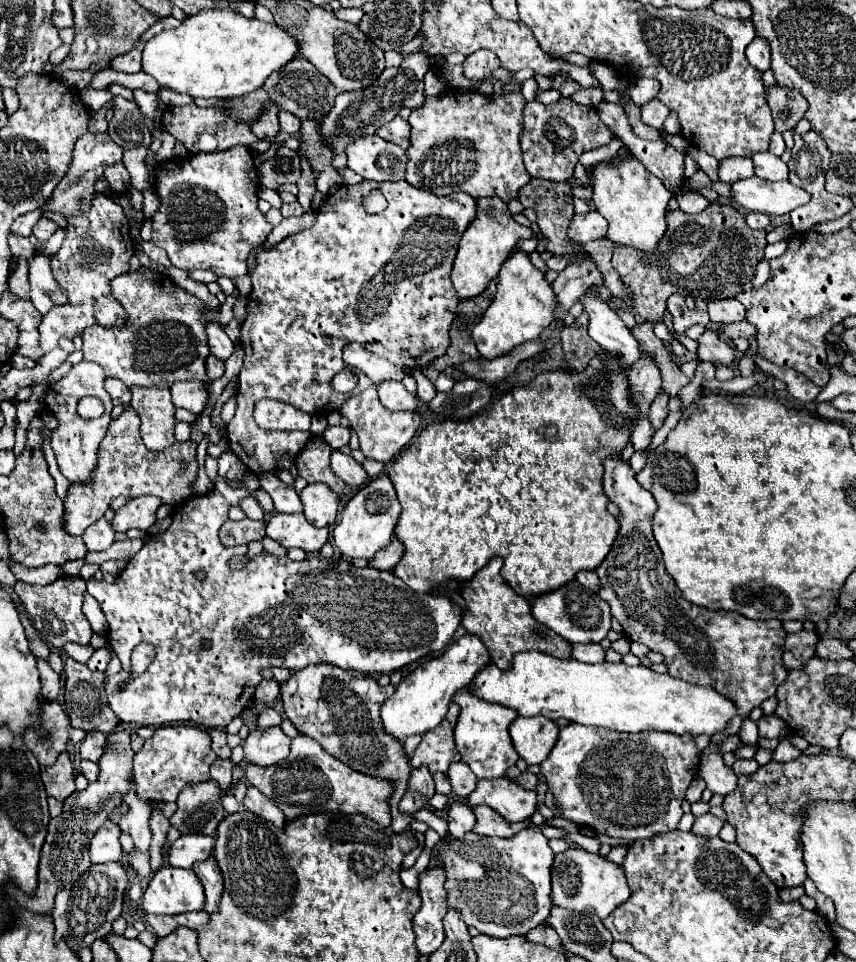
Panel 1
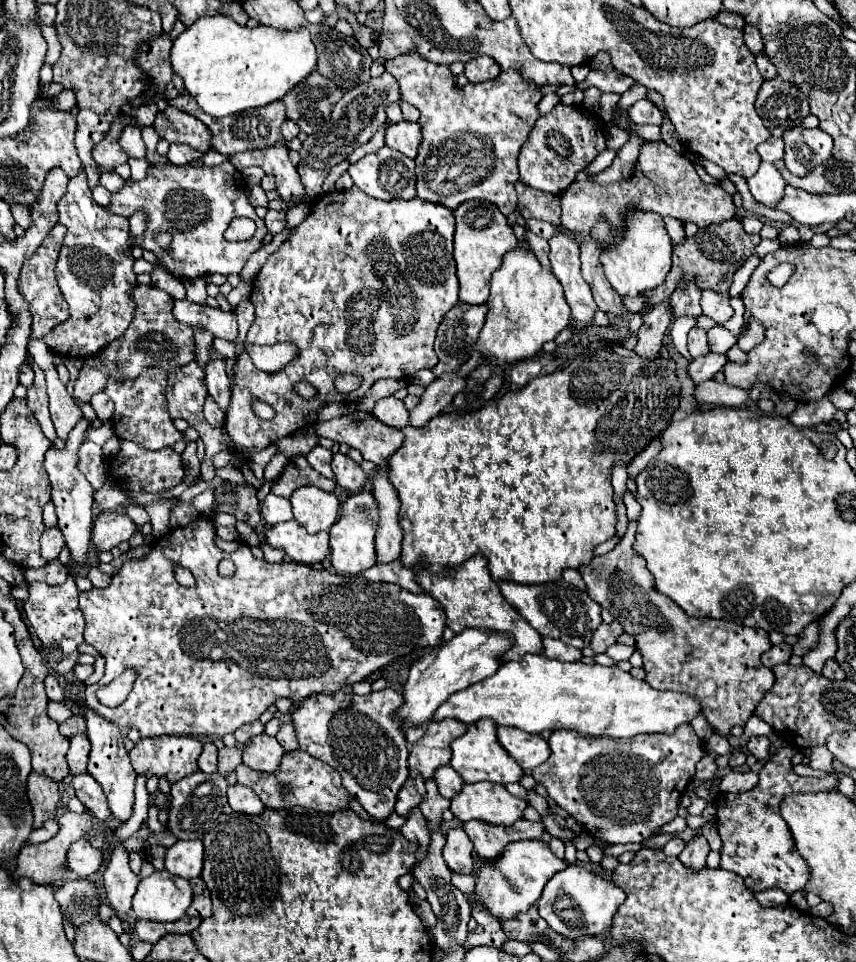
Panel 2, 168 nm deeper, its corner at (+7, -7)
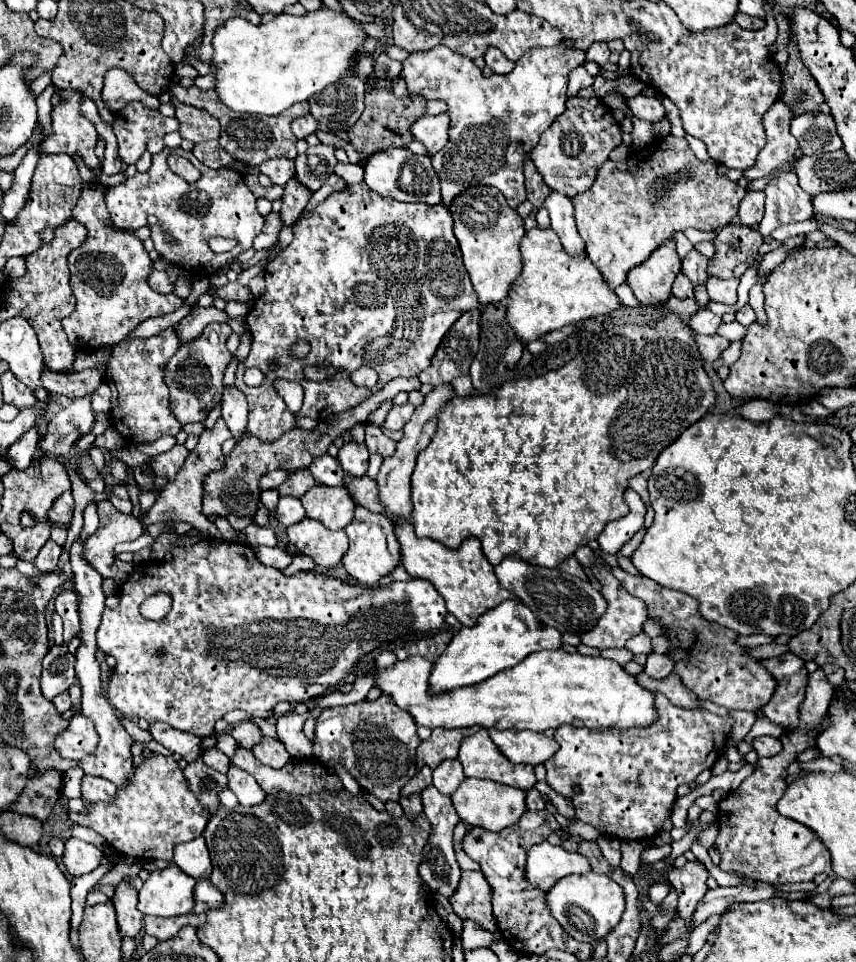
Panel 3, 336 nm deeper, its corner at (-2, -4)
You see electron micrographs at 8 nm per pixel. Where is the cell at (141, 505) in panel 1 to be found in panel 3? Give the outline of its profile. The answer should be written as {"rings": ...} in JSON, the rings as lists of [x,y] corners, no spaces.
{"rings":[[[107,499],[99,501],[99,529],[85,541],[85,559],[105,577],[117,583],[125,581],[115,569],[115,545],[123,541],[133,541],[143,533],[141,523],[133,515],[117,511]]]}

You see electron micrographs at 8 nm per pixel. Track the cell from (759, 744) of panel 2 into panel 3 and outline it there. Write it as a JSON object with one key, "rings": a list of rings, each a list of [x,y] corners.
{"rings":[[[757,737],[753,741],[753,749],[759,753],[759,757],[773,757],[781,751],[781,741],[775,737]]]}

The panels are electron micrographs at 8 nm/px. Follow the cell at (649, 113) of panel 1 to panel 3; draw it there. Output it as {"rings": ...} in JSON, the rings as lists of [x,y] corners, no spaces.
{"rings":[[[637,95],[637,97],[627,101],[627,107],[635,117],[639,117],[643,121],[649,121],[649,123],[657,123],[665,117],[665,107],[657,97]]]}

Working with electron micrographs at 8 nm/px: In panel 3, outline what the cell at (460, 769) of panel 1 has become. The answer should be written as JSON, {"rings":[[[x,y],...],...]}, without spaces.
{"rings":[[[449,759],[443,761],[435,771],[433,771],[433,785],[445,793],[445,795],[453,795],[457,791],[457,787],[461,785],[461,781],[465,779],[463,775],[463,767],[459,763],[459,759]]]}

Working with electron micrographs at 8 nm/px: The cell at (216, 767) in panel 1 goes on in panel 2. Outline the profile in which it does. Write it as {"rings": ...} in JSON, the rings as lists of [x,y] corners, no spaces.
{"rings":[[[224,746],[222,750],[218,750],[218,772],[222,776],[232,772],[240,762],[242,762],[242,750],[238,746],[232,746],[232,748]]]}

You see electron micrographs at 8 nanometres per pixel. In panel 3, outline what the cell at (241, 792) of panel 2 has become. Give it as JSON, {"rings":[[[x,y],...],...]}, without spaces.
{"rings":[[[231,767],[227,771],[227,779],[229,779],[229,789],[237,795],[243,807],[253,807],[265,801],[265,791],[255,783],[255,779],[247,771]]]}

